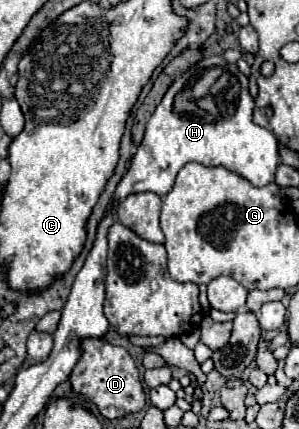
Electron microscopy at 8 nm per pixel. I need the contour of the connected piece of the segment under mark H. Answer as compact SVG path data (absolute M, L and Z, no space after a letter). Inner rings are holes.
M211 55L207 59L213 59L213 67L191 67L167 89L163 101L147 121L145 137L131 159L131 169L115 191L113 205L131 193L169 193L177 171L191 161L205 167L227 167L227 171L243 175L253 187L265 187L275 179L275 169L279 165L277 139L271 131L253 123L255 103L247 89L247 77L221 55ZM219 95L223 95L223 109L217 103Z

